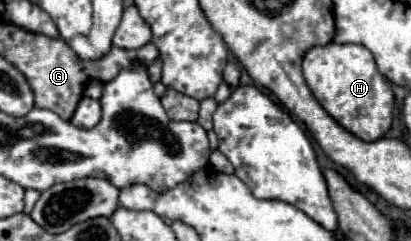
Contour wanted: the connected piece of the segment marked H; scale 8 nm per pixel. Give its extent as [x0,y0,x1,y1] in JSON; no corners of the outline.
[302,42,394,142]

